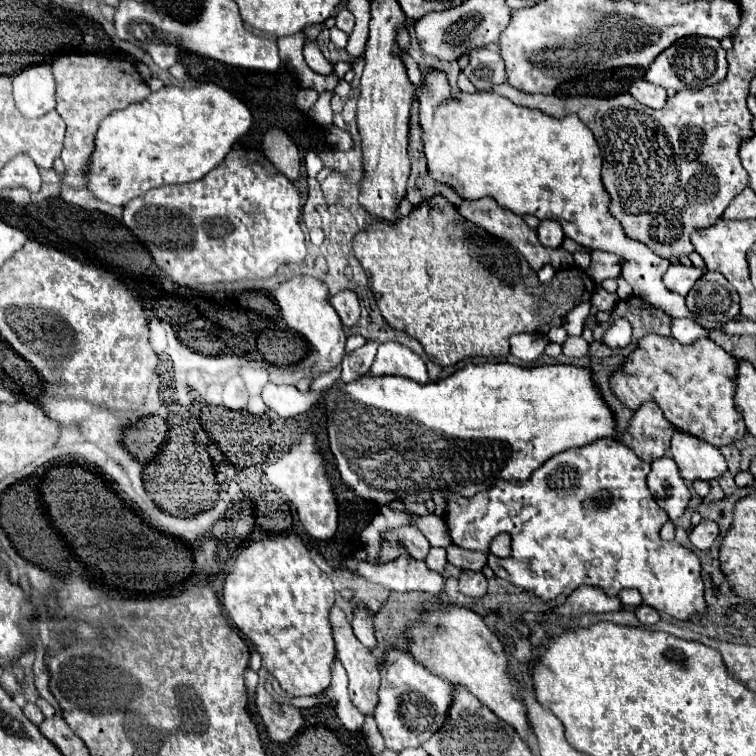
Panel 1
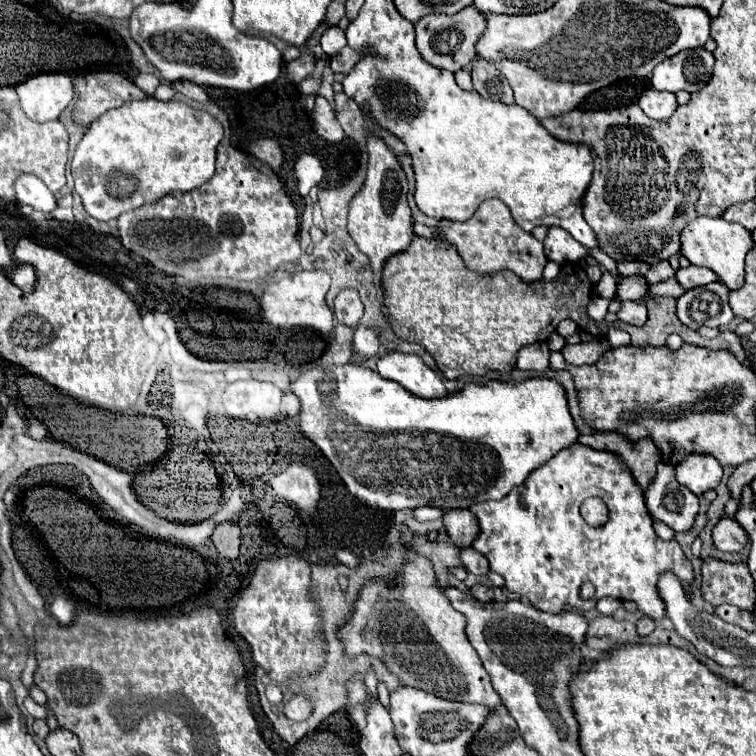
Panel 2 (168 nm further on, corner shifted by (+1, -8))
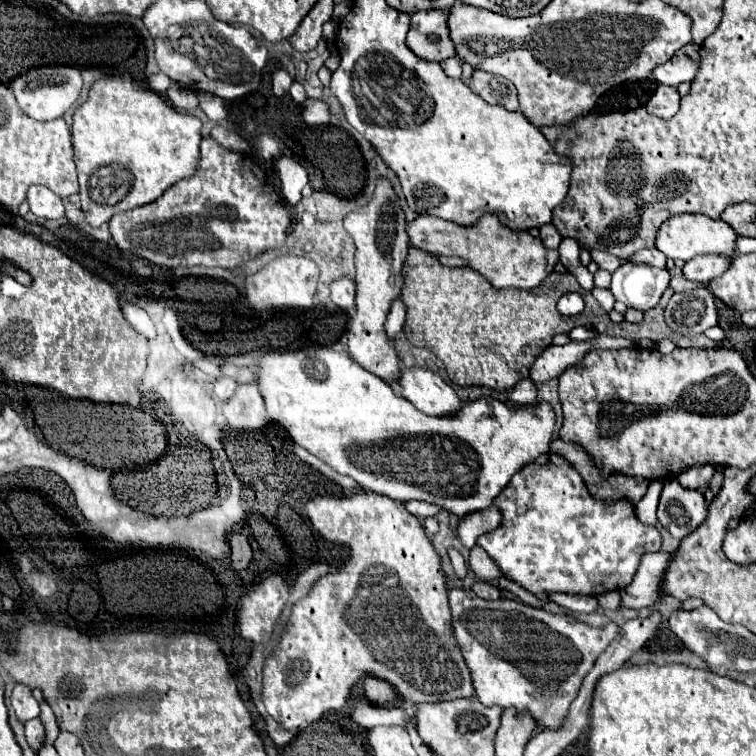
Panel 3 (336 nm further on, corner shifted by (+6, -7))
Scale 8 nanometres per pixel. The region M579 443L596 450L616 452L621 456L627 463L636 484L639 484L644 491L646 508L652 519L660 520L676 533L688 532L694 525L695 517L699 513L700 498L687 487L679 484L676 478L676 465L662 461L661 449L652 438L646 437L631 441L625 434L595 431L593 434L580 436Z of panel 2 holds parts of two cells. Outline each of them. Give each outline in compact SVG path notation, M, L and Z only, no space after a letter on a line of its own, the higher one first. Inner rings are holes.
M595 431L593 434L580 436L579 443L596 450L616 452L627 463L632 477L643 491L653 480L657 464L662 461L661 449L650 437L631 441L625 434Z
M661 461L656 466L656 474L644 491L646 508L652 519L660 520L676 533L688 532L694 525L699 511L699 497L685 486L681 486L676 478L676 465Z

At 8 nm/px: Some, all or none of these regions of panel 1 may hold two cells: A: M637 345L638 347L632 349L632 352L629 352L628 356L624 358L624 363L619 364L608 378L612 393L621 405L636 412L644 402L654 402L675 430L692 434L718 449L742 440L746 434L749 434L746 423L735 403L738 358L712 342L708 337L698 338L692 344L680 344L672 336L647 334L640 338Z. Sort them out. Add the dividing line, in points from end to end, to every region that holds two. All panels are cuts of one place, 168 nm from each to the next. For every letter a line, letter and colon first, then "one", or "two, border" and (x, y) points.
A: one

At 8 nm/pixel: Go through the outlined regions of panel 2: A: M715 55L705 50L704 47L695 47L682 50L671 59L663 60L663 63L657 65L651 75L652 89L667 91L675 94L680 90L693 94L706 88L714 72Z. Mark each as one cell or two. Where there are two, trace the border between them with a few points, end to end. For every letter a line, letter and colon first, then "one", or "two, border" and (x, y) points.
A: one

